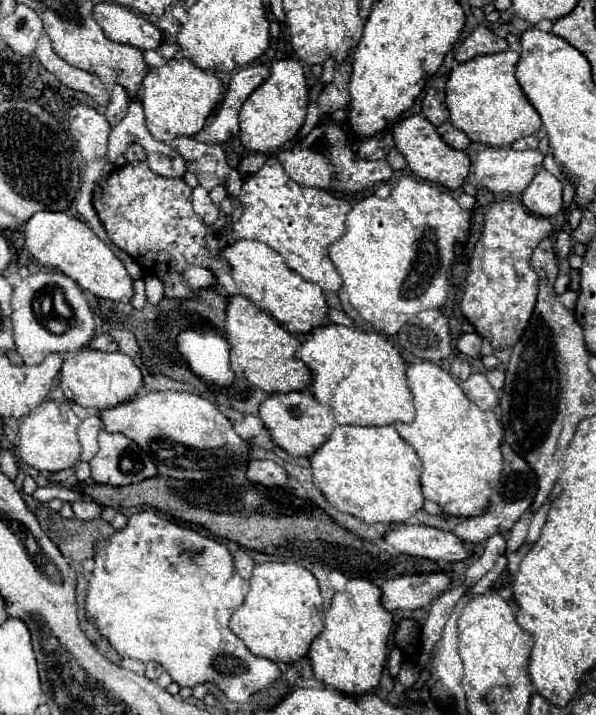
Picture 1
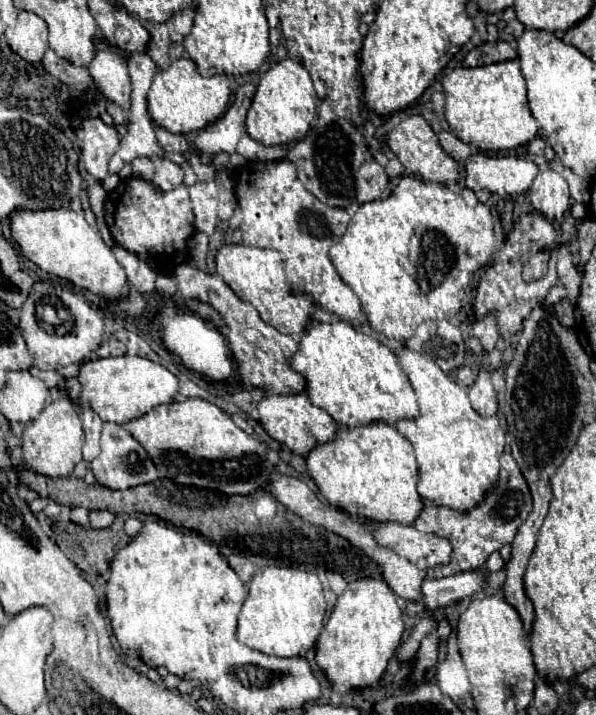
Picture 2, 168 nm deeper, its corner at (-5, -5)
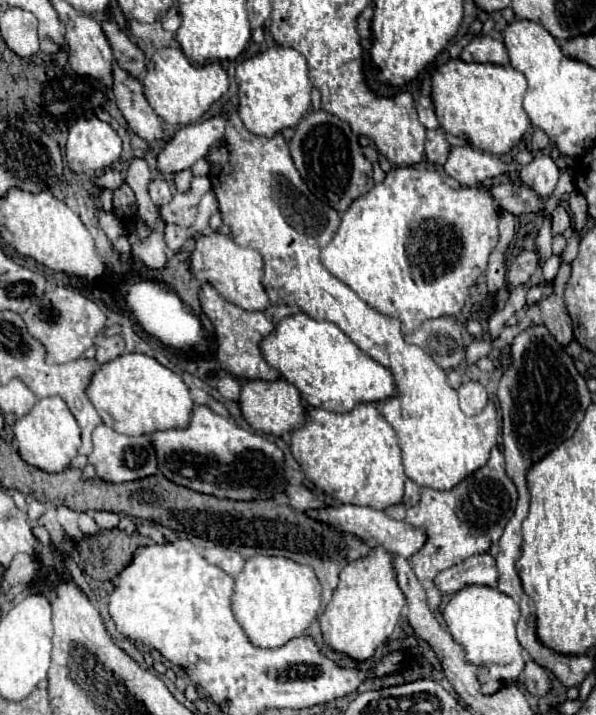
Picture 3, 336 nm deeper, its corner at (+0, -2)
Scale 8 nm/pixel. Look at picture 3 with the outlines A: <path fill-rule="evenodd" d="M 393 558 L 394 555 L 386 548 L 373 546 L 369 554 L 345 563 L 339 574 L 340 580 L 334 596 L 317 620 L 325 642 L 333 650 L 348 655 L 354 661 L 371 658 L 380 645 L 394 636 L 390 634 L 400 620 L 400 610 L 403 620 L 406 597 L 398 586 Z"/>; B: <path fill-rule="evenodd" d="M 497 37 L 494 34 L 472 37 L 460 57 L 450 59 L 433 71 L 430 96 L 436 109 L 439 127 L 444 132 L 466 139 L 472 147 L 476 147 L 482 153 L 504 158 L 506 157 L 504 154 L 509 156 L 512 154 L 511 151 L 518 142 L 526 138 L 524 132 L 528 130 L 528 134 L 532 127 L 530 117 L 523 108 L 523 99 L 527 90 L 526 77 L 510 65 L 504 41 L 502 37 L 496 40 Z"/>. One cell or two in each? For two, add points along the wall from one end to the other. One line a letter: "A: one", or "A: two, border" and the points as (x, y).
A: one
B: two, border (460, 57), (462, 60), (469, 62), (486, 61), (497, 65), (509, 65)

